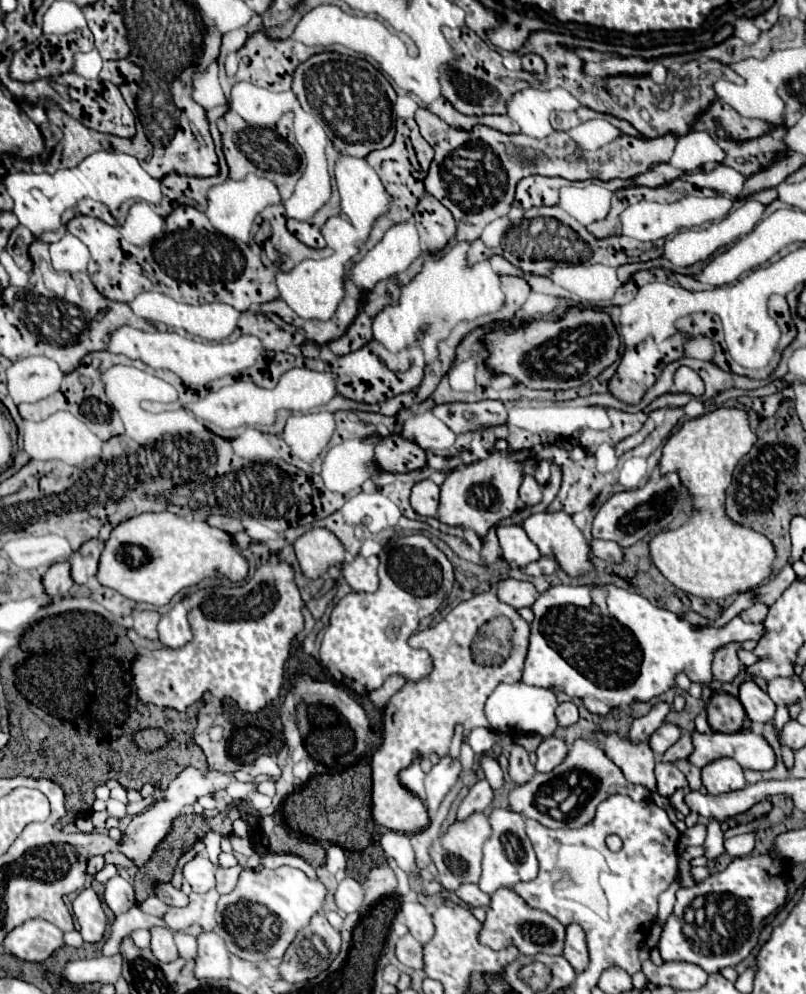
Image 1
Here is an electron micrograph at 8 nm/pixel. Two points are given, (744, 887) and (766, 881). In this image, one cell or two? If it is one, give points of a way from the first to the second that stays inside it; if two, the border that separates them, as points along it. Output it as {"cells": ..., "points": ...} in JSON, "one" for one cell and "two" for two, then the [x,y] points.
{"cells":"one","points":[[764,885]]}

